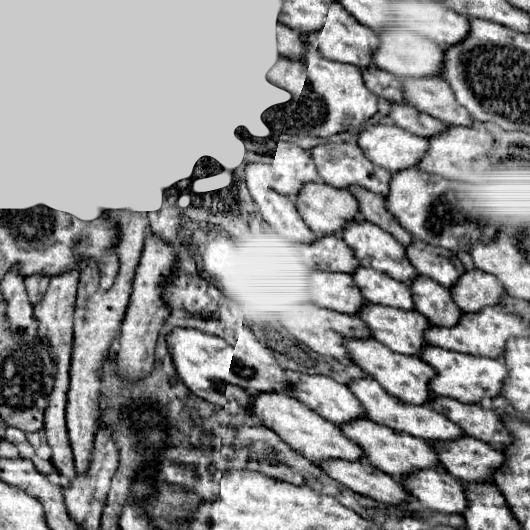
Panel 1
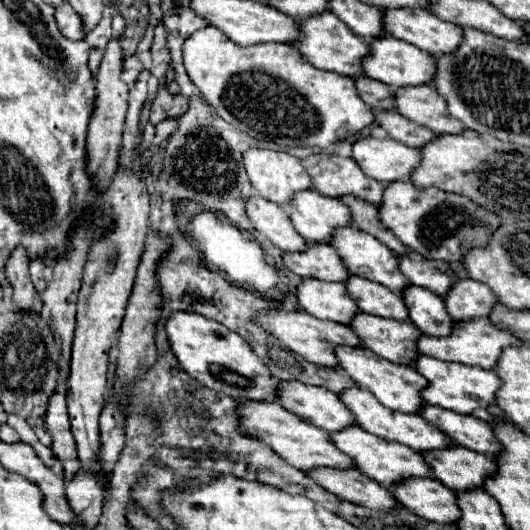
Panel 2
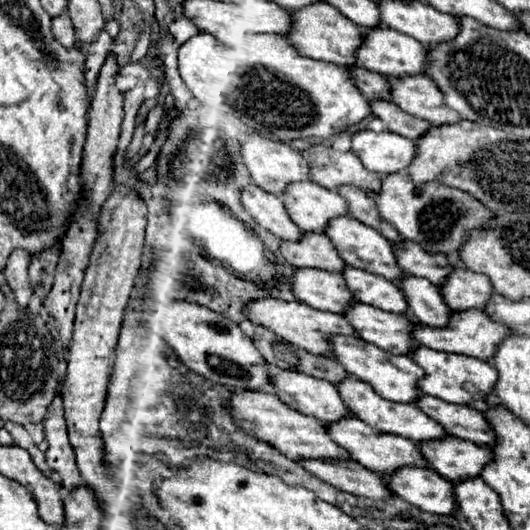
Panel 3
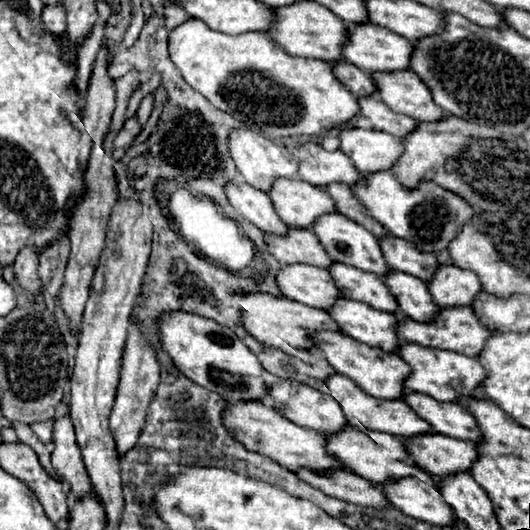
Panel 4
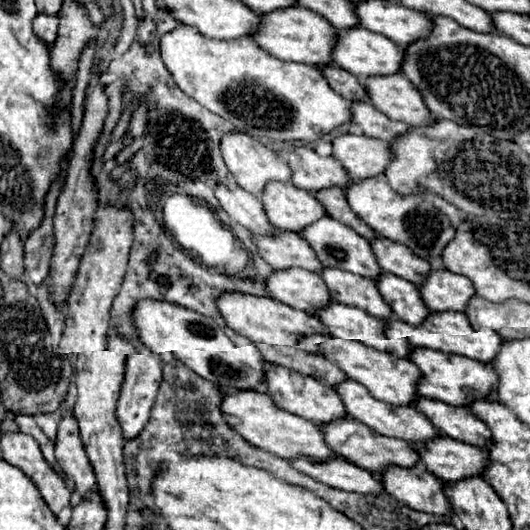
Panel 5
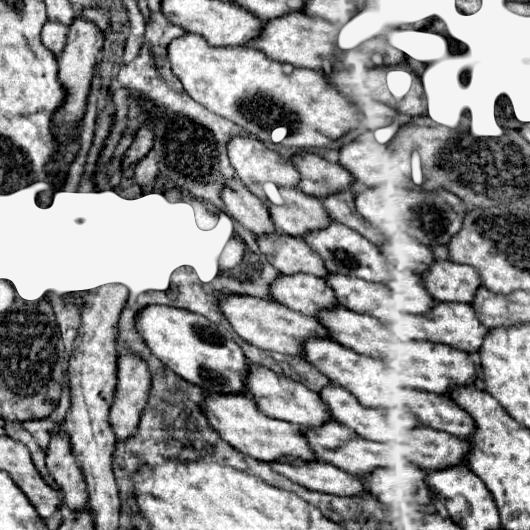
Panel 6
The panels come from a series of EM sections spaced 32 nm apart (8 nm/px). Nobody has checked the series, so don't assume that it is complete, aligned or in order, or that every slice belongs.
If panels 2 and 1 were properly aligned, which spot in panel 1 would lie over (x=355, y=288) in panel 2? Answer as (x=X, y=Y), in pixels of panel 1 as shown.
(x=358, y=276)

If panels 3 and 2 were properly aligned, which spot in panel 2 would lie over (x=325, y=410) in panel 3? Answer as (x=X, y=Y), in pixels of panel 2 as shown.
(x=323, y=417)

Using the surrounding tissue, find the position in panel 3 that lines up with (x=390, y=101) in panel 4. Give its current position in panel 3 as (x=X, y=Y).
(x=399, y=101)

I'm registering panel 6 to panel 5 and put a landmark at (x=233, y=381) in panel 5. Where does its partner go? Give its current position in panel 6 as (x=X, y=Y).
(x=224, y=389)

